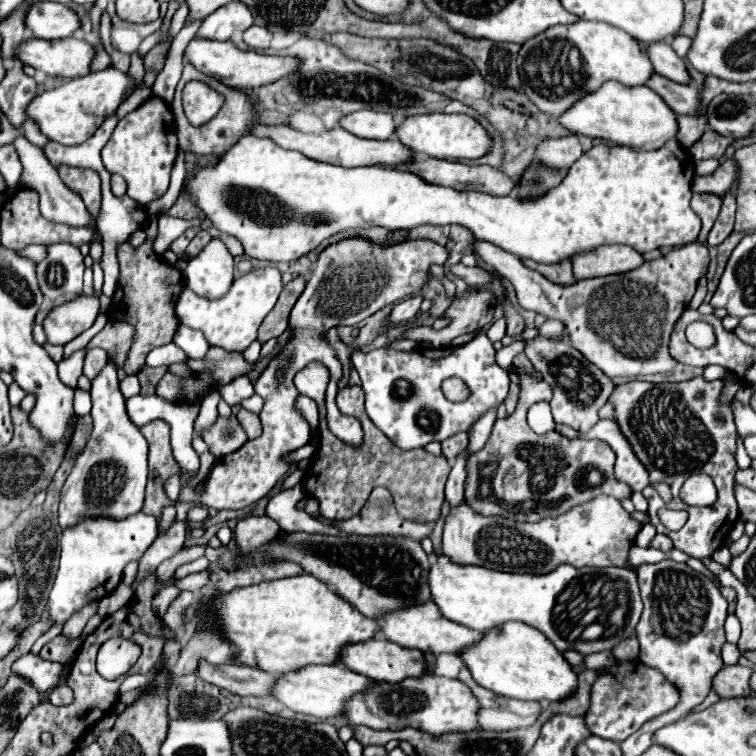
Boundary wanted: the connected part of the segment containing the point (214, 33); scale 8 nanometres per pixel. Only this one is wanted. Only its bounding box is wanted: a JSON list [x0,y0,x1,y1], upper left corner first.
[196,1,254,41]

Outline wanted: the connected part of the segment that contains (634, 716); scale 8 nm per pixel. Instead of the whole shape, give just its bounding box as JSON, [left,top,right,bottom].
[586,661,678,741]

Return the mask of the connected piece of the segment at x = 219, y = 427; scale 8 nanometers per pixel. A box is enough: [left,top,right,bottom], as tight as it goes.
[204,415,248,459]

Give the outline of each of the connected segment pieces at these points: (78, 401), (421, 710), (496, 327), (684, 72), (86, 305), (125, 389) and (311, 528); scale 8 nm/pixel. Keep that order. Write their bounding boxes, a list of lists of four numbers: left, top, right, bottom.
[[74,389,90,417],[346,675,482,735],[486,319,506,341],[648,41,692,85],[44,295,100,345],[120,377,140,399],[266,481,344,535]]

